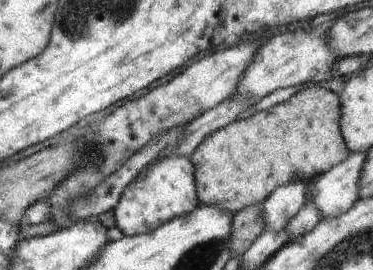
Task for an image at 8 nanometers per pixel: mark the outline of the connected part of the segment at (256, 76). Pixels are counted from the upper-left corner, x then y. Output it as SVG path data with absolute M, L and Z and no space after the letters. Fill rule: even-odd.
M298 28L295 32L273 35L273 38L255 52L255 58L245 68L235 94L258 103L279 88L293 88L305 82L330 81L333 79L330 70L337 59L339 58L335 54L331 54L327 33L315 36L311 31L305 32L302 28Z

